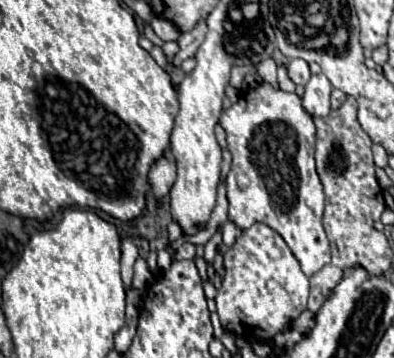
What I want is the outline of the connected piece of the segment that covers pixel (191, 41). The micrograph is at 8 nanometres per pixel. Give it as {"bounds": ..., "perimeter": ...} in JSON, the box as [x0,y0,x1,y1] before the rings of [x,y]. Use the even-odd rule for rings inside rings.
{"bounds":[171,21,207,67],"perimeter":[[[201,21],[191,33],[181,33],[181,37],[177,39],[177,43],[179,43],[179,53],[177,53],[177,55],[173,57],[173,61],[171,61],[175,67],[179,67],[181,61],[185,61],[185,59],[189,59],[189,57],[195,55],[197,47],[203,43],[205,31],[207,31],[207,25],[205,25],[205,21]]]}

